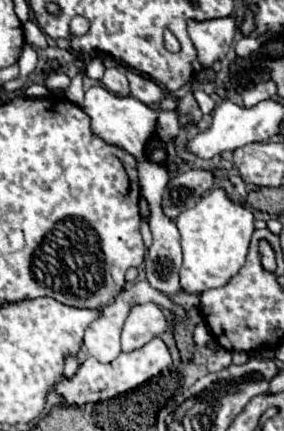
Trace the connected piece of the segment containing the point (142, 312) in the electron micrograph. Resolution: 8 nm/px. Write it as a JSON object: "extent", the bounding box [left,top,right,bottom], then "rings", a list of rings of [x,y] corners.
{"extent":[122,304,168,350],"rings":[[[138,304],[130,310],[122,328],[122,350],[138,350],[154,336],[160,336],[166,328],[168,320],[156,304]]]}

